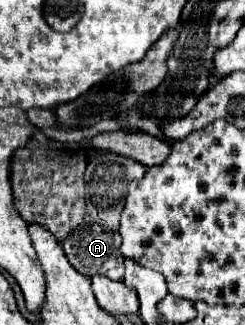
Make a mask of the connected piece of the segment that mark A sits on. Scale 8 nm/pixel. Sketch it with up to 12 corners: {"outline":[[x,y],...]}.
{"outline":[[102,151],[86,167],[88,217],[64,241],[82,275],[124,279],[118,221],[146,167]]}

